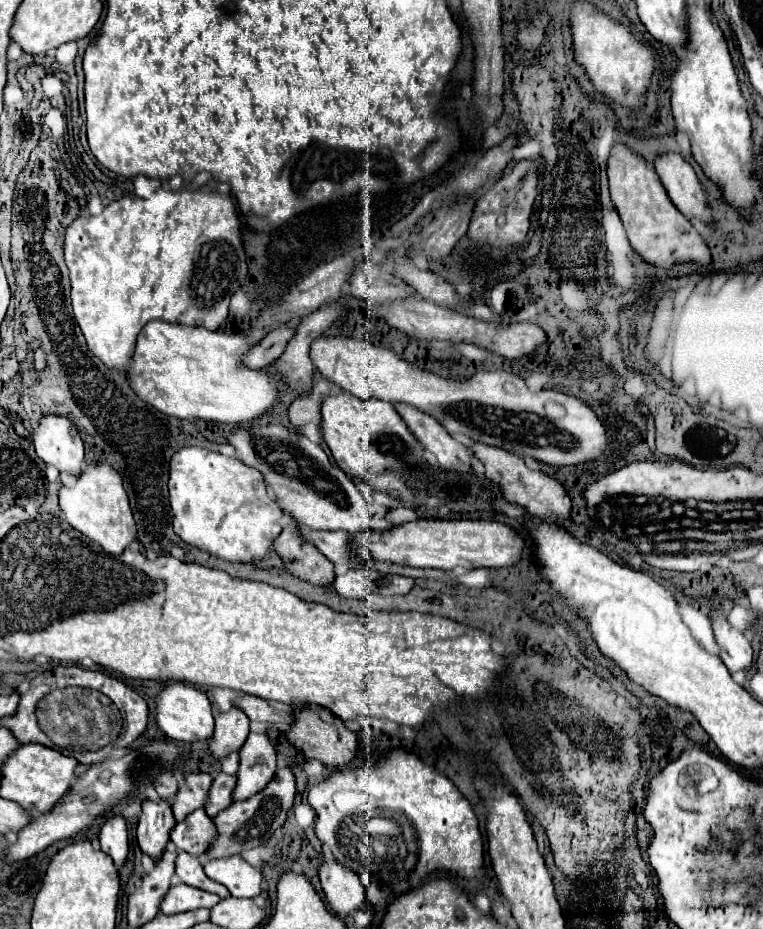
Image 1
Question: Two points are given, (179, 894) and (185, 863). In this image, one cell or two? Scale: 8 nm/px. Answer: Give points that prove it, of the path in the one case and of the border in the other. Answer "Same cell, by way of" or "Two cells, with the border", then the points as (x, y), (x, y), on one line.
Two cells, with the border (182, 883), (209, 891), (210, 893), (217, 893), (223, 899)

